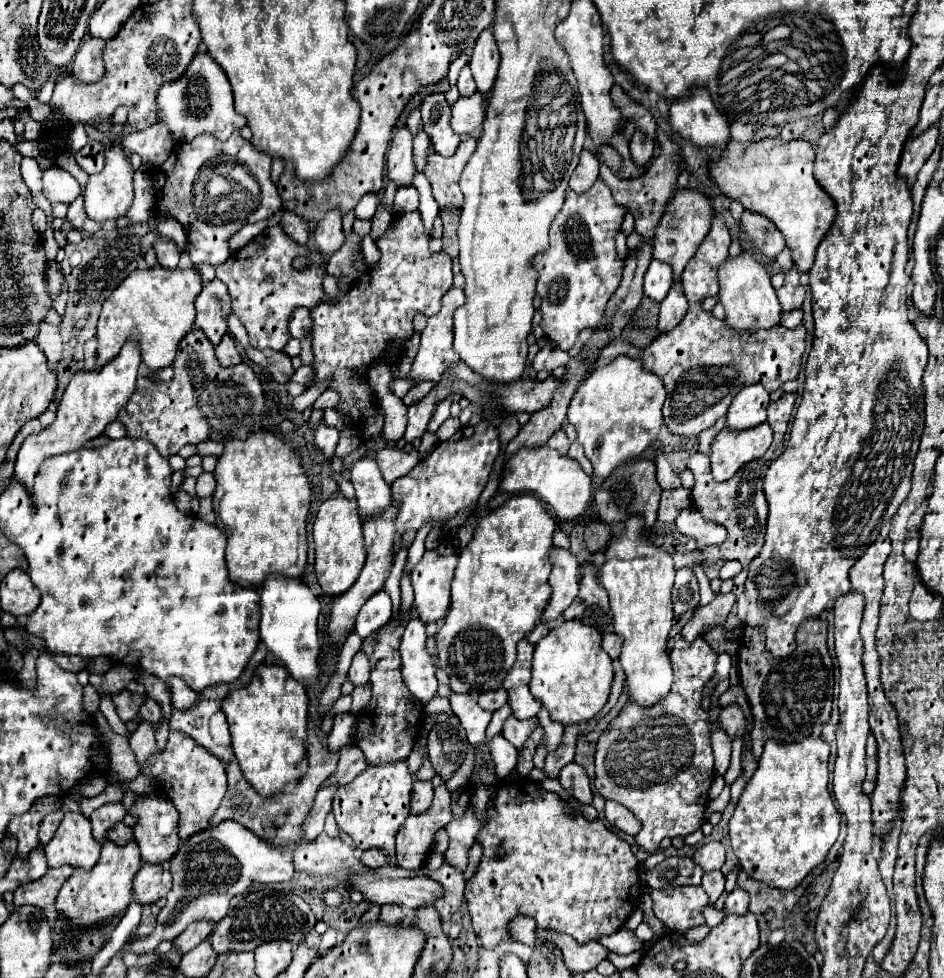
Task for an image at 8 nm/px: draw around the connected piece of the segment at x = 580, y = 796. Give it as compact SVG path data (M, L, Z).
M571 762L565 768L561 768L561 786L579 802L591 804L591 784L583 766Z

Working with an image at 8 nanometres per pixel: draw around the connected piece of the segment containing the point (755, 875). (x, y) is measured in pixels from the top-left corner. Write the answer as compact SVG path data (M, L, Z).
M809 736L793 744L779 744L779 742L765 744L757 770L753 778L747 782L739 798L739 804L735 808L735 814L729 822L733 852L739 858L741 868L753 880L779 890L793 890L813 868L817 868L825 860L829 848L839 836L839 812L827 790L827 780L829 780L827 760L829 760L829 748L827 744L823 744L821 738Z

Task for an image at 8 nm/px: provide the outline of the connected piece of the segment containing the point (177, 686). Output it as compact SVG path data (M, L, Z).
M171 680L171 704L175 710L189 710L199 702L197 692L191 692L185 684L181 684L181 680Z

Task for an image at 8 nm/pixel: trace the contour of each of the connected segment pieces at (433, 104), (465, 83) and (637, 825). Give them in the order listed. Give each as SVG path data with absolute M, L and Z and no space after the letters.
M435 90L433 94L427 94L421 106L421 118L435 152L441 156L451 156L459 144L459 136L455 136L451 128L451 106L445 100L445 92Z
M465 66L465 68L461 70L459 80L457 80L457 88L459 88L459 94L461 94L461 96L471 96L471 94L477 90L477 88L475 88L475 80L473 80L473 76L471 76L469 66Z
M611 800L605 802L605 818L609 820L611 826L615 826L625 834L635 836L641 830L641 822L635 818L635 814L617 802L611 802Z

